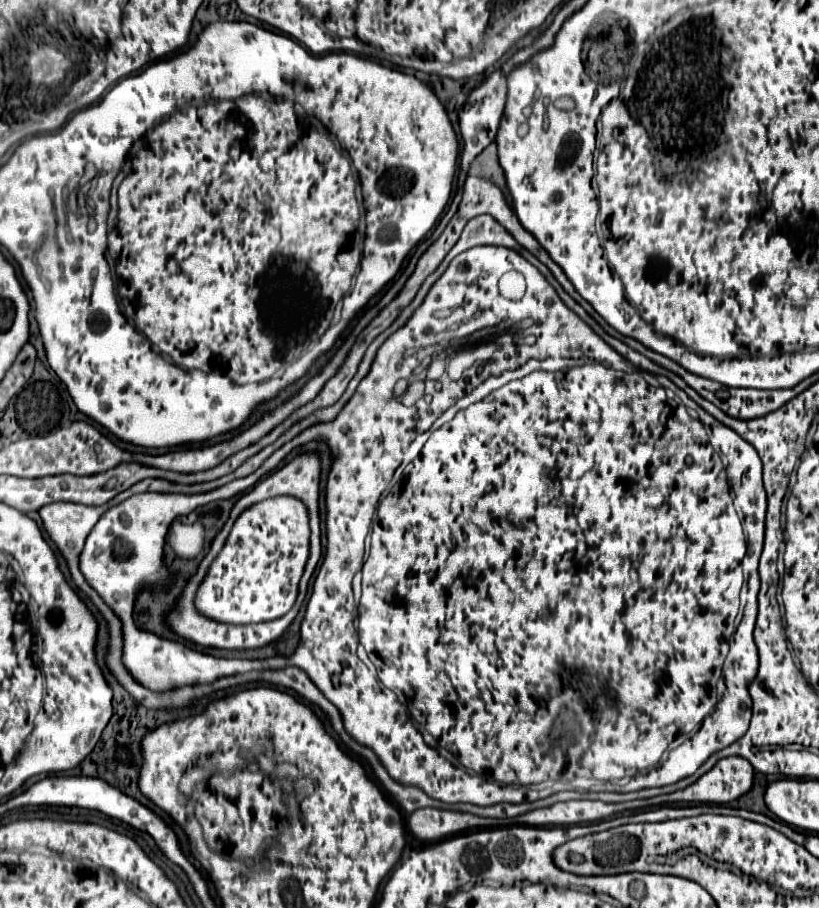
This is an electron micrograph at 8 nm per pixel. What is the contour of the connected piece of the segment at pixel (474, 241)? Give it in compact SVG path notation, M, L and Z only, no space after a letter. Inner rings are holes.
M478 215L474 219L470 219L458 239L458 243L452 247L452 251L444 257L444 261L440 265L448 267L448 263L462 251L470 249L470 247L476 247L476 245L502 245L502 247L508 247L508 249L516 249L526 261L530 261L534 267L540 269L540 273L546 273L548 269L530 253L526 251L522 245L516 243L516 239L490 215Z

